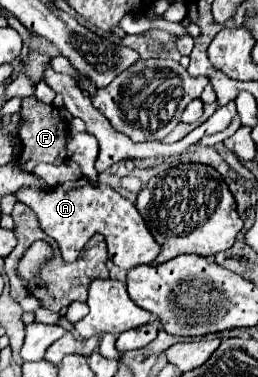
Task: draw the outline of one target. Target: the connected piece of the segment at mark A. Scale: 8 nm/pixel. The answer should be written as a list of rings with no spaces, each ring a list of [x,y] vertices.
[[[78,178],[74,182],[60,184],[48,192],[36,192],[32,188],[22,188],[16,192],[18,200],[30,206],[40,224],[42,230],[56,240],[56,244],[62,250],[62,258],[66,262],[72,262],[78,258],[80,250],[86,246],[86,242],[94,234],[104,234],[108,244],[110,260],[124,270],[130,270],[138,264],[150,264],[150,258],[154,258],[160,250],[156,244],[150,246],[150,230],[140,216],[134,202],[120,196],[116,190],[112,190],[108,184],[102,182],[90,182],[88,178]]]

